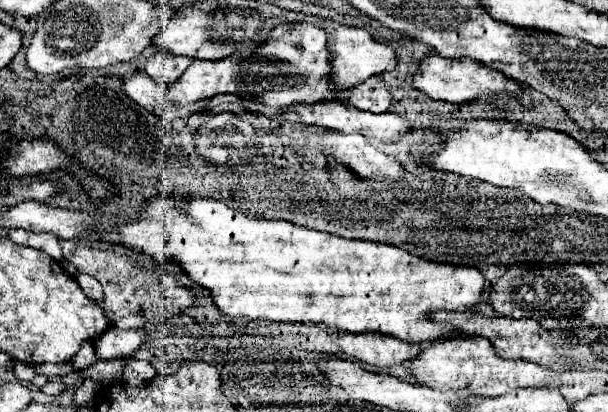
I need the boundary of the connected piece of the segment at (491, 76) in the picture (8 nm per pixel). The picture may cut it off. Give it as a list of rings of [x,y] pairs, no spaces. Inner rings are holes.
[[[428,56],[428,58],[420,60],[412,86],[426,92],[434,100],[446,100],[446,102],[454,102],[454,104],[470,102],[474,98],[486,100],[488,94],[504,92],[504,90],[512,92],[514,96],[520,94],[520,88],[510,78],[506,78],[502,72],[498,72],[494,68],[488,68],[488,66],[478,64],[476,60],[468,60],[468,58],[452,60],[452,58],[442,58],[442,56]]]

